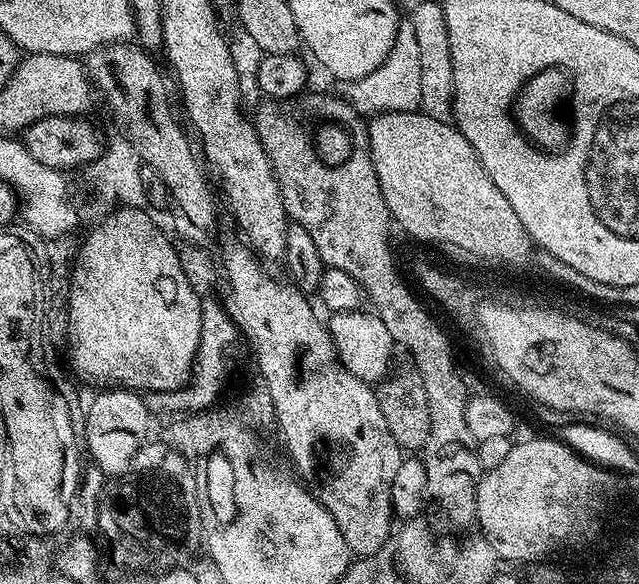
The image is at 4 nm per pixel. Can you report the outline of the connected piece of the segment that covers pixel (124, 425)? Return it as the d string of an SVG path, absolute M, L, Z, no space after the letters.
M103 389L96 395L99 396L87 407L87 440L89 441L89 447L85 450L86 454L89 459L91 456L90 462L94 466L102 469L104 476L124 475L129 469L133 457L148 438L147 421L149 421L149 414L144 403L144 396L132 390L124 389Z

